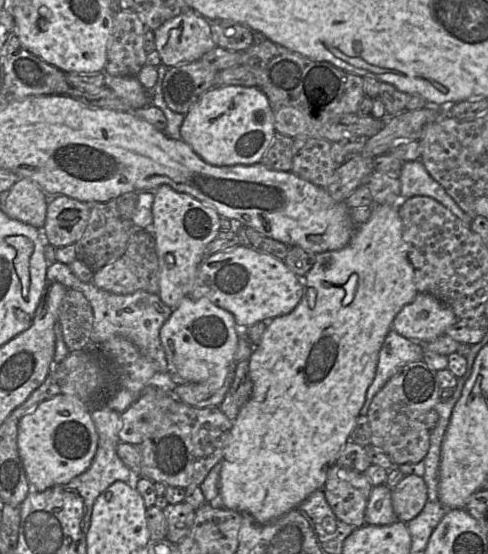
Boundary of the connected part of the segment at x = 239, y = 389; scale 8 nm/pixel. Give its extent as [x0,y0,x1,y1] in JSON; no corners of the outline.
[219,360,252,422]

